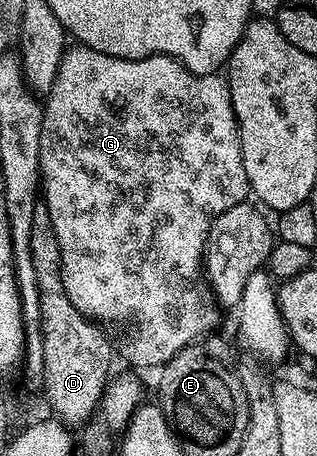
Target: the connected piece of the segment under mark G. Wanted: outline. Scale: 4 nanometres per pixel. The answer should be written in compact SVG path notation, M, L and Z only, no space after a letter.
M82 44L64 49L53 88L45 98L39 172L41 200L49 212L49 220L53 220L53 232L57 232L57 244L61 248L61 276L65 292L69 300L73 300L73 308L80 310L91 321L98 322L107 331L113 339L118 357L120 354L135 366L159 368L177 356L181 348L214 331L211 329L218 324L221 310L209 301L209 290L205 285L207 237L211 234L211 226L222 214L249 198L245 164L241 160L239 125L233 112L233 100L226 77L218 73L194 74L164 54L154 54L148 58L114 58Z

